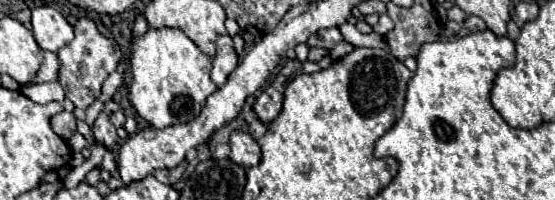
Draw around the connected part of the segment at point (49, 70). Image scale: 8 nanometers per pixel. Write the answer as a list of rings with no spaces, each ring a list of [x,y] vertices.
[[[44,52],[44,62],[38,70],[38,74],[28,82],[28,84],[38,84],[38,82],[50,82],[50,80],[58,80],[58,58],[54,52]]]

